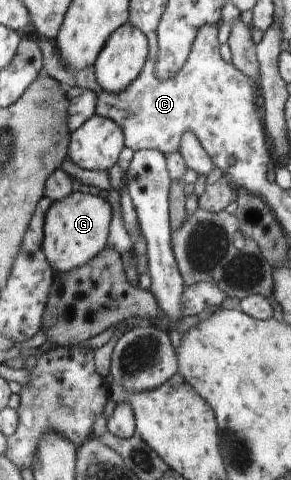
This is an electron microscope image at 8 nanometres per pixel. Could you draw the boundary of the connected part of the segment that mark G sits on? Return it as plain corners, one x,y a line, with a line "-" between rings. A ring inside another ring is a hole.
84,188
72,191
66,198
53,202
46,211
43,226
43,251
51,269
56,274
66,273
94,259
106,247
110,218
110,204
96,194
92,196

